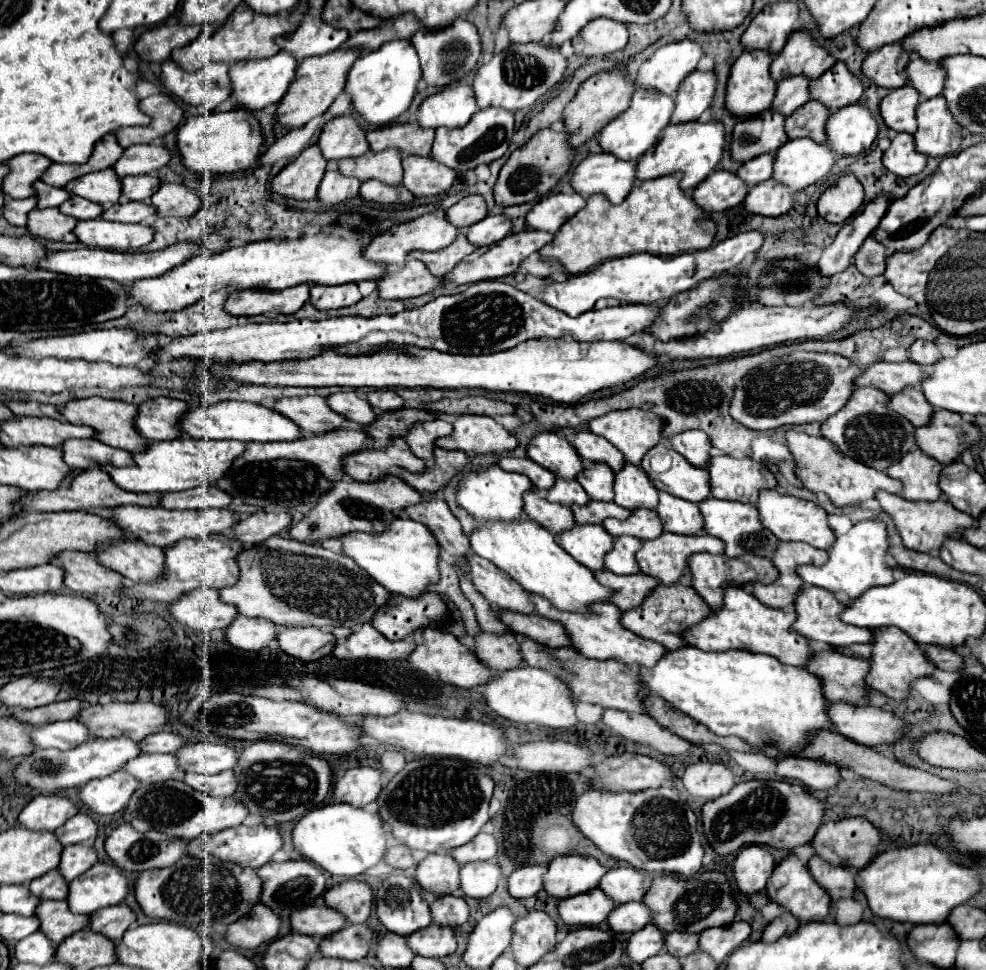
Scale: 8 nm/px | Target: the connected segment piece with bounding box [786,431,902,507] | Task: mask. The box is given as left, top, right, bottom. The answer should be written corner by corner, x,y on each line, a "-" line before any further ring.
788,431
786,439
788,439
788,447
796,459
794,473
804,481
806,489
810,489
814,493
826,493
836,507
870,501
876,497
876,491
880,491
880,489
896,493
896,495
902,493
902,483
898,479
888,477
886,471
876,471
872,467
866,467
866,465
854,461
852,457
844,455
832,441
828,441
824,437
808,437
806,433

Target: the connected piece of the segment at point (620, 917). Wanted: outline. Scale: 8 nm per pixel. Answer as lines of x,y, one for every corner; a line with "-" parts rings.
632,901
632,903
624,903
618,905
616,909
612,909
612,913
608,913
608,927
614,933
634,933
638,929
642,929
644,925
650,923
650,911
646,909
646,905
642,901

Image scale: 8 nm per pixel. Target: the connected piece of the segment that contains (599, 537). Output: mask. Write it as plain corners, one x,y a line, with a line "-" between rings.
574,525
558,537
560,547
592,571
604,569
604,557
612,549
612,541
614,537
602,525

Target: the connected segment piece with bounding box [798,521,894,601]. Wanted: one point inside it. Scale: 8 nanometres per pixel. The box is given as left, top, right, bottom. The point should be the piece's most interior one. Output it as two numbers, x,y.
857,561

